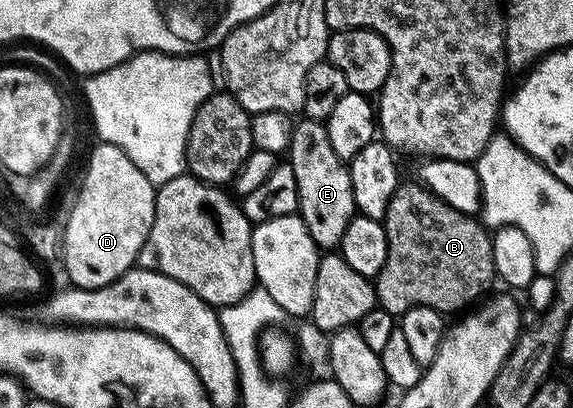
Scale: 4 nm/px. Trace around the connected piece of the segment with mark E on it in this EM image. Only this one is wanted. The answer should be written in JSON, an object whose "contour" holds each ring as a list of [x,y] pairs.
{"contour":[[[300,118],[300,121],[297,119],[292,126],[286,160],[294,170],[300,199],[298,215],[304,220],[310,238],[320,250],[335,249],[357,211],[348,173],[349,165],[340,160],[338,154],[334,154],[334,146],[330,146],[327,123],[307,118]]]}

